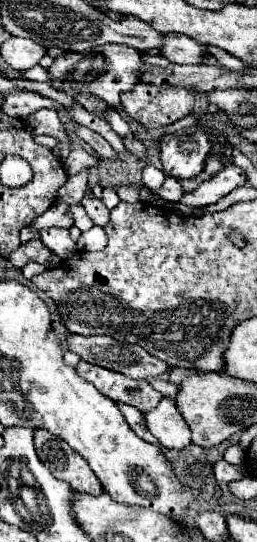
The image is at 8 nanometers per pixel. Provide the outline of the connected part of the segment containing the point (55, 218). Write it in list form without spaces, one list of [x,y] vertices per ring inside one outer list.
[[[55,203],[55,205],[51,205],[51,209],[49,209],[45,215],[37,217],[37,219],[31,223],[31,227],[33,227],[33,229],[61,227],[61,223],[63,223],[63,213],[65,213],[67,229],[69,229],[69,227],[73,225],[73,215],[71,215],[71,211],[69,211],[69,205],[67,205],[67,203]]]

